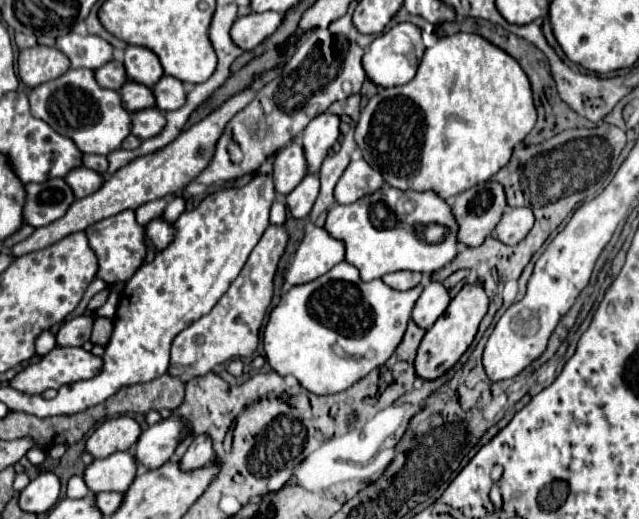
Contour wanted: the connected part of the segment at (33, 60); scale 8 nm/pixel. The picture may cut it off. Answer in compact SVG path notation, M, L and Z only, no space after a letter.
M35 45L23 49L17 59L17 73L27 87L37 87L51 79L57 79L69 69L69 59L55 47Z

